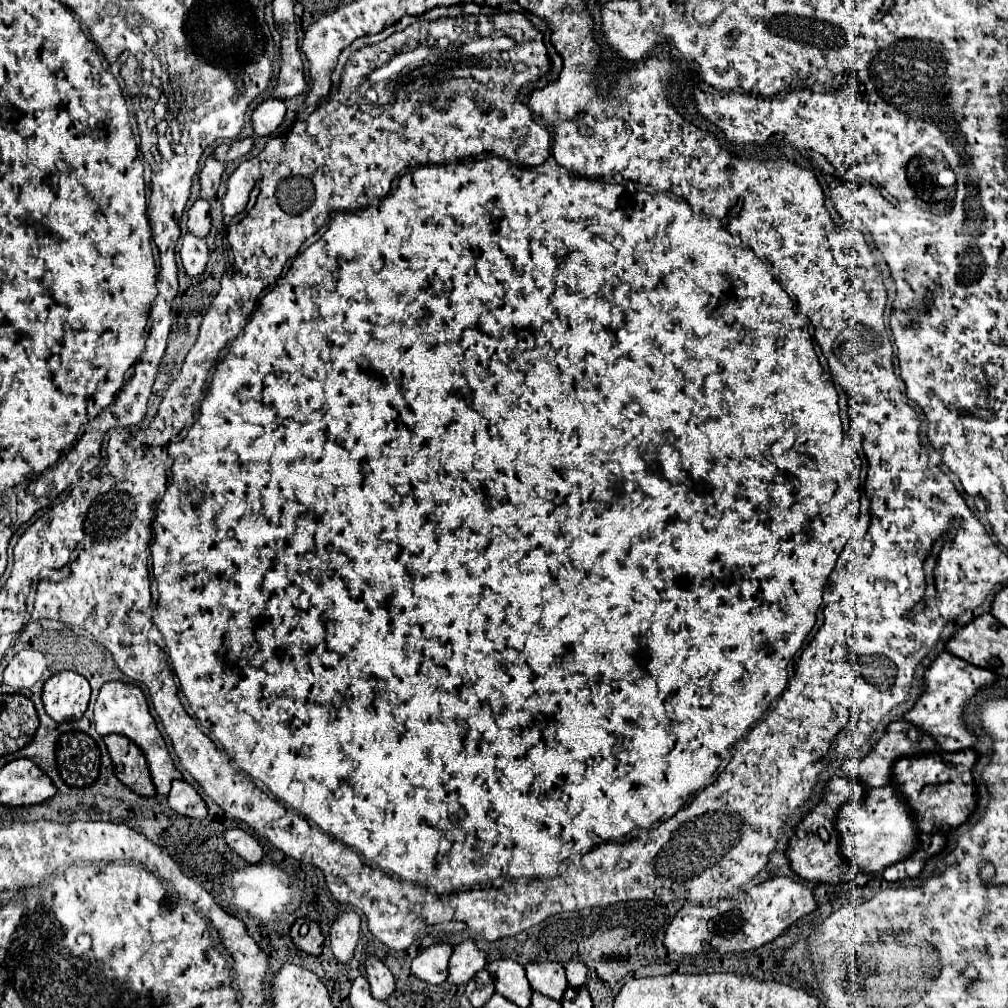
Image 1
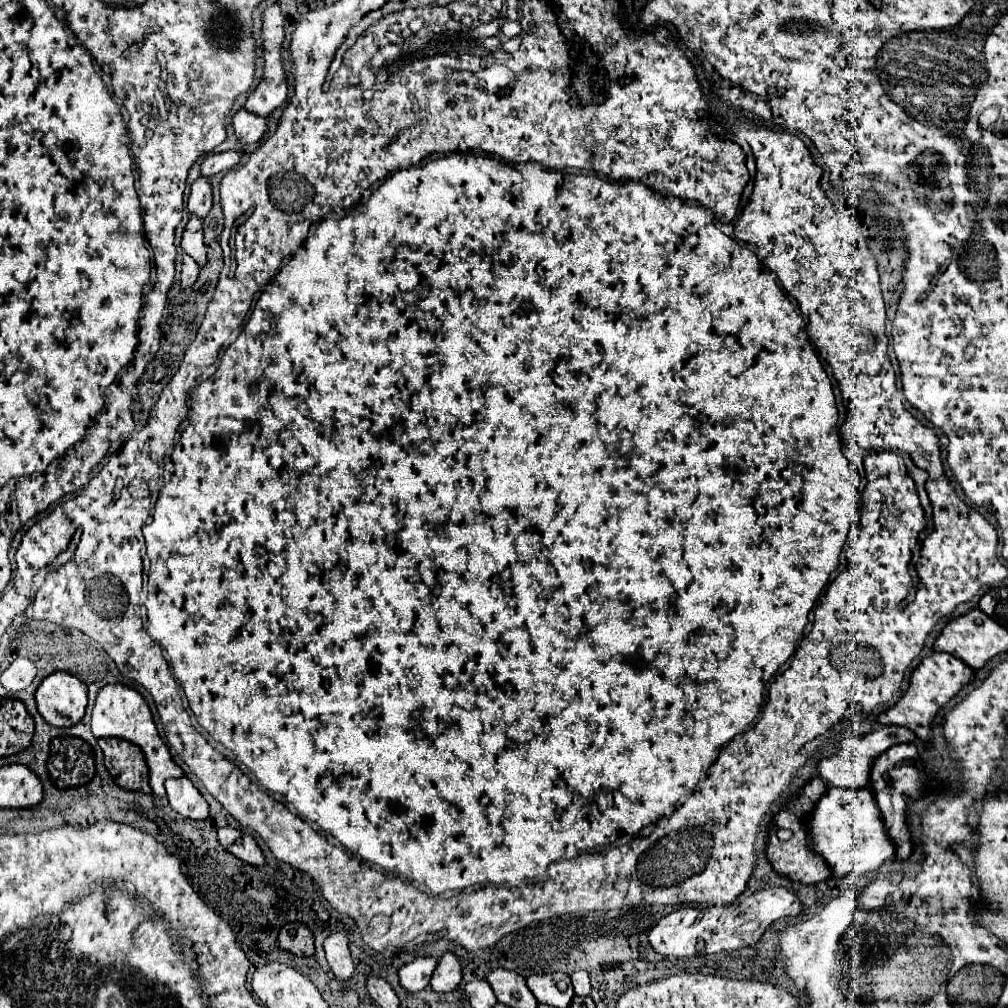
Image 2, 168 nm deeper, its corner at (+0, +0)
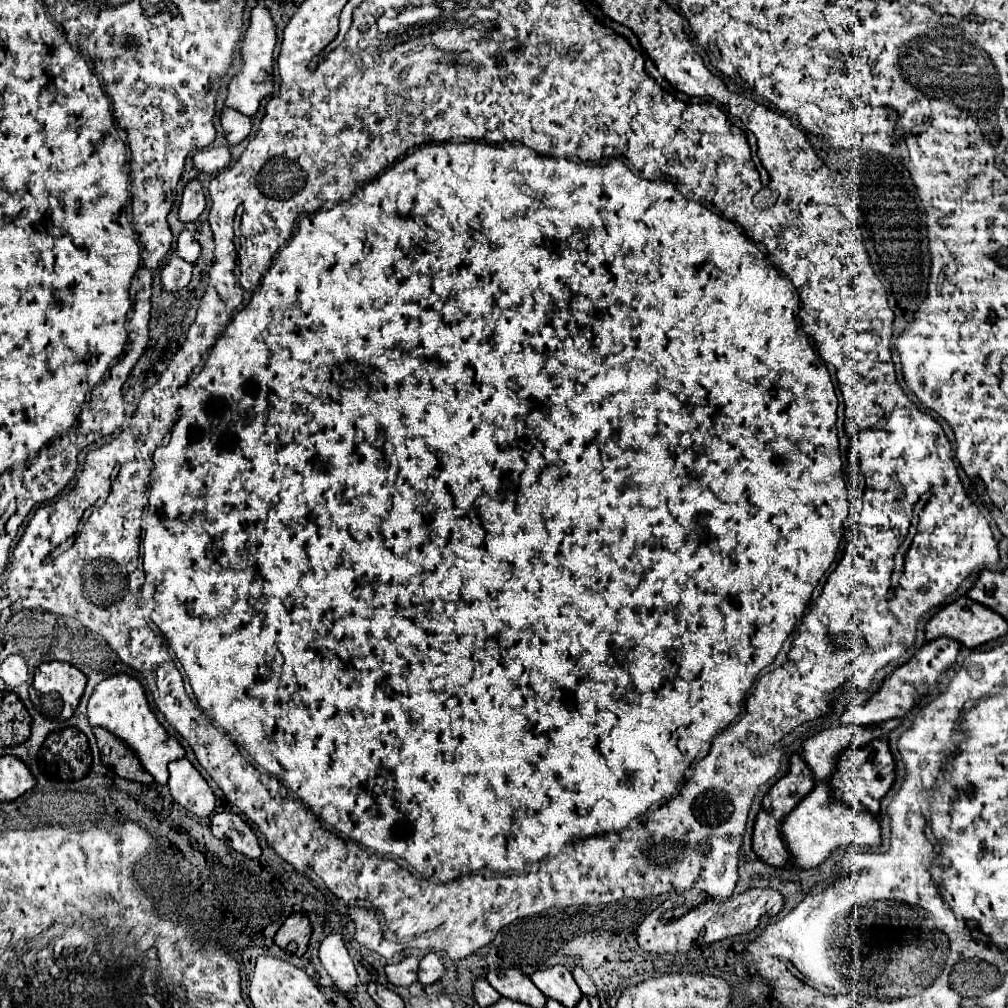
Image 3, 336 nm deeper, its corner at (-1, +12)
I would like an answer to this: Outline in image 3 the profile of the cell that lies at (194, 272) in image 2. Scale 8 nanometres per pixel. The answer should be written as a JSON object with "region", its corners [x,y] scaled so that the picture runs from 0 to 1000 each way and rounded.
{"region":[[[171,252],[159,270],[159,280],[161,280],[163,290],[175,290],[175,288],[187,284],[190,266],[192,266],[190,262],[185,262],[183,258],[177,258],[177,254]]]}

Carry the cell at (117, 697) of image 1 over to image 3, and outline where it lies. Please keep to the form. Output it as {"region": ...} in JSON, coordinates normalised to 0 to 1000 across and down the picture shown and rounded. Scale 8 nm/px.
{"region":[[[127,669],[109,671],[95,681],[93,688],[87,694],[87,714],[91,720],[101,720],[117,730],[121,736],[125,736],[125,740],[135,746],[139,758],[145,762],[147,768],[153,770],[157,778],[167,776],[167,756],[183,752],[183,742],[161,722],[147,700],[143,683]]]}

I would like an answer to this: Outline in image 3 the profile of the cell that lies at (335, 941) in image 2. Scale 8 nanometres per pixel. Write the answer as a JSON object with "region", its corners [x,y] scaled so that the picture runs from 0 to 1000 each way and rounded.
{"region":[[[327,927],[317,937],[315,948],[317,948],[317,954],[323,960],[325,968],[329,970],[329,976],[341,986],[351,986],[353,984],[353,962],[345,948],[345,942],[339,935],[339,929]]]}

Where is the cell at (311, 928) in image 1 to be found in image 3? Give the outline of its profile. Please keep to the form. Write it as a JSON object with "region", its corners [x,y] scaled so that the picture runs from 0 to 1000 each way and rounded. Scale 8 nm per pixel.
{"region":[[[290,907],[290,909],[280,917],[280,921],[274,925],[272,935],[274,935],[274,938],[278,938],[280,942],[282,942],[288,935],[294,935],[294,948],[300,948],[300,946],[304,944],[308,927],[310,927],[308,913],[306,913],[302,907]]]}

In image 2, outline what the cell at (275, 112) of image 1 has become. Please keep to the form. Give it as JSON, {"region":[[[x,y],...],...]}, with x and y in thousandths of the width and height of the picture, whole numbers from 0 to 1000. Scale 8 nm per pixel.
{"region":[[[237,109],[231,115],[231,127],[233,127],[233,135],[237,137],[237,141],[251,143],[251,141],[257,141],[259,135],[263,133],[265,117],[251,113],[247,109]]]}

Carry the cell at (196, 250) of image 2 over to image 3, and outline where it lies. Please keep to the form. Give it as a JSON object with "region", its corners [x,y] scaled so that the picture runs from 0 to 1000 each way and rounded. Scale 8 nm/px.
{"region":[[[183,228],[179,234],[177,234],[177,244],[175,244],[175,254],[179,254],[181,258],[192,262],[198,254],[198,242],[192,238],[192,232],[188,228]]]}

